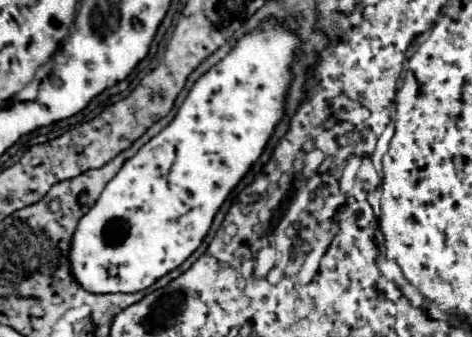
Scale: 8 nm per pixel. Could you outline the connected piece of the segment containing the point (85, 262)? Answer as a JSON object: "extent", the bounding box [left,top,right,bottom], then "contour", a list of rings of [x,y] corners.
{"extent":[68,19,300,293],"contour":[[[270,19],[264,25],[260,25],[258,31],[252,31],[246,37],[242,37],[236,43],[236,47],[218,65],[214,65],[206,75],[202,75],[194,83],[194,87],[190,89],[186,101],[178,109],[178,113],[172,119],[172,123],[166,129],[162,129],[156,137],[152,137],[132,159],[128,159],[122,165],[122,169],[116,173],[116,177],[104,187],[104,191],[98,197],[98,201],[94,203],[94,207],[80,219],[80,223],[78,223],[78,227],[76,227],[74,235],[72,235],[70,251],[68,251],[70,273],[74,275],[74,279],[76,279],[78,285],[82,285],[90,293],[136,293],[136,291],[142,291],[142,289],[150,287],[154,281],[158,281],[160,277],[164,277],[172,269],[176,269],[182,261],[186,261],[200,247],[202,239],[206,237],[206,233],[208,233],[208,229],[212,225],[212,219],[214,219],[216,211],[220,209],[220,205],[224,203],[224,199],[230,195],[230,191],[238,185],[238,181],[248,173],[250,165],[260,157],[260,153],[266,147],[266,143],[268,143],[274,127],[282,119],[282,113],[284,113],[284,97],[286,97],[288,87],[292,83],[290,65],[292,65],[294,51],[298,49],[298,45],[300,45],[300,39],[292,31],[286,31],[286,29],[278,27],[278,21],[276,19]]]}

